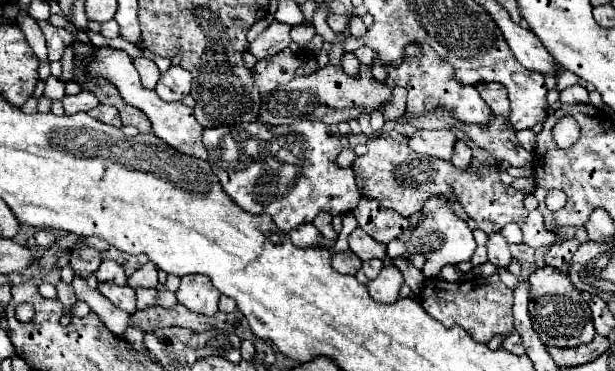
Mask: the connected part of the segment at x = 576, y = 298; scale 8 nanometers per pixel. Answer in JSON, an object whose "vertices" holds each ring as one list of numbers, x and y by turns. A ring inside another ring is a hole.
{"vertices":[[541,267,529,275,529,283,531,283,529,315,535,333,545,345,571,349,571,347,591,343,591,339,595,337,595,327,593,327,589,305,579,295,579,291,573,287,573,283,565,273,559,273,553,267]]}

